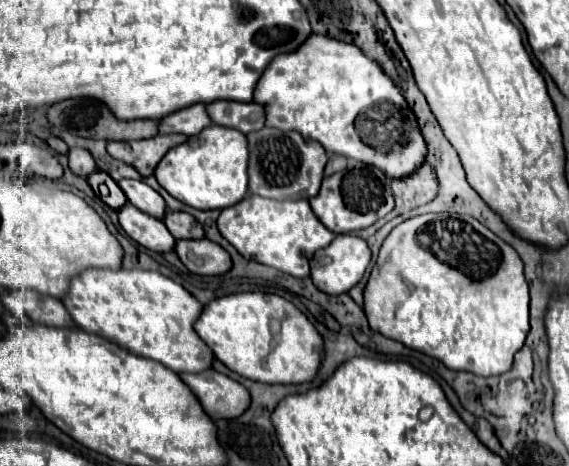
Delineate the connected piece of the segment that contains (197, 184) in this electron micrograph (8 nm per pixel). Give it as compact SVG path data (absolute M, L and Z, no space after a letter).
M209 125L199 135L167 151L155 169L157 183L175 199L195 209L225 209L247 195L247 139L237 129Z

